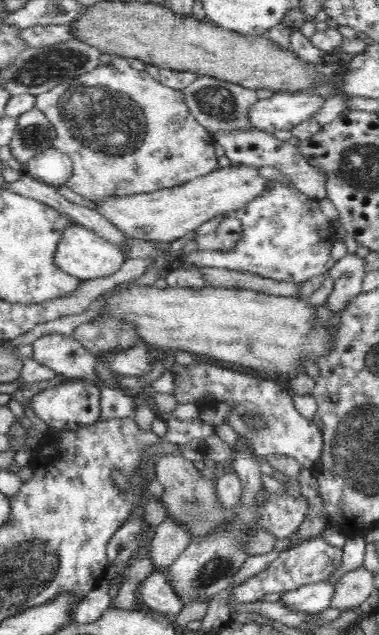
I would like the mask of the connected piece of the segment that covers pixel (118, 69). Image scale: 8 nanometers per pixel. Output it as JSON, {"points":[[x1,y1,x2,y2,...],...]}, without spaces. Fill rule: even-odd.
{"points":[[109,54,102,59,101,65,90,73,75,77,71,80,63,81,53,87,50,91,40,93,36,96,35,107,38,108,52,122,56,130,56,137,53,146,62,153,70,157,73,163,72,175,64,185,73,192,83,196,86,200,92,200,94,203,98,200,110,199,110,197,130,197,130,195,140,195,144,193,152,193,152,191,161,191,184,185,192,179,208,175,212,171,216,171,218,166,218,156,214,152,215,139,204,126,200,125,185,102,184,94,181,90,166,87,164,84,156,81,146,70,138,71,130,66,128,58,119,56,110,56]]}

